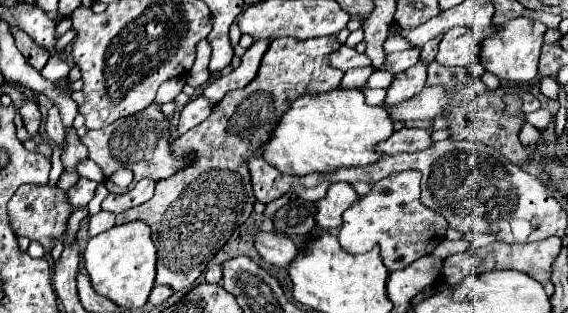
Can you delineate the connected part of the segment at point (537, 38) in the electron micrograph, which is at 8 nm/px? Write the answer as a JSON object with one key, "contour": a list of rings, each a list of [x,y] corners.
{"contour":[[[517,17],[517,19],[511,19],[507,23],[499,25],[499,31],[495,35],[489,35],[483,41],[479,59],[485,67],[485,71],[499,77],[499,81],[513,83],[513,85],[527,85],[531,79],[537,77],[537,61],[539,61],[545,29],[547,27],[543,23],[531,21],[527,17]]]}

